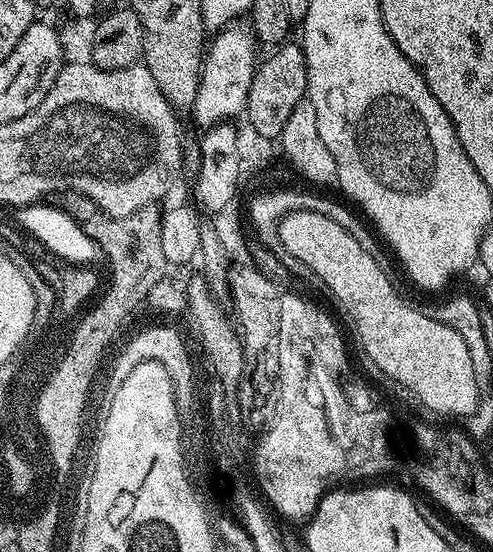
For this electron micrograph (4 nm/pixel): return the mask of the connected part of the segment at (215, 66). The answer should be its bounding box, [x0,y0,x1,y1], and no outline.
[190,23,258,127]

